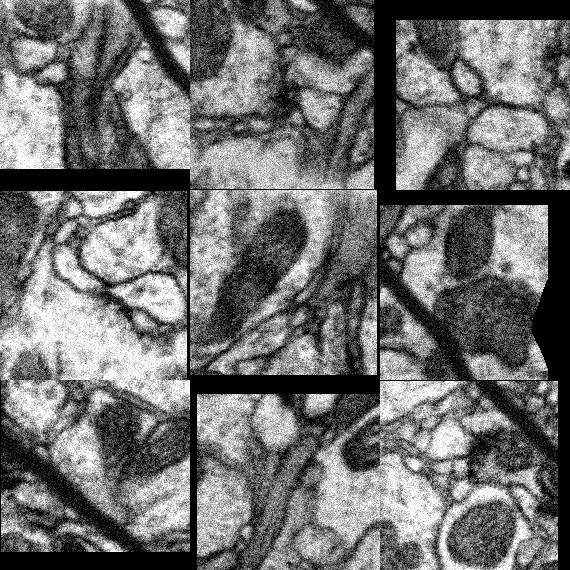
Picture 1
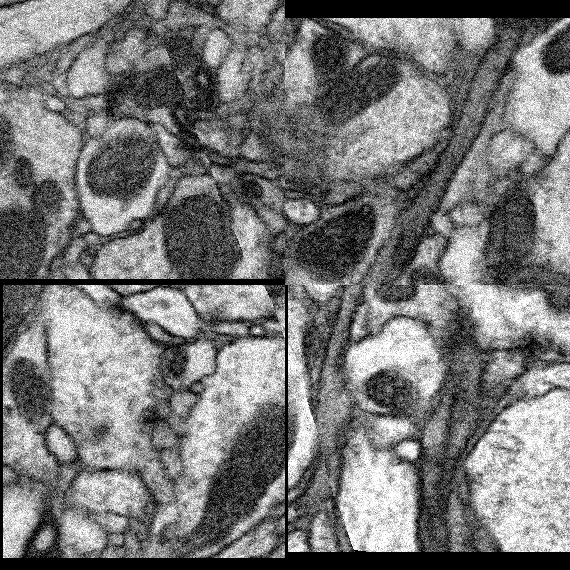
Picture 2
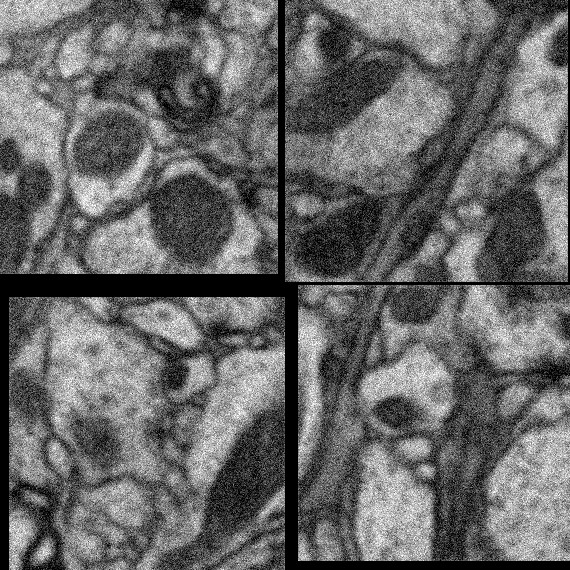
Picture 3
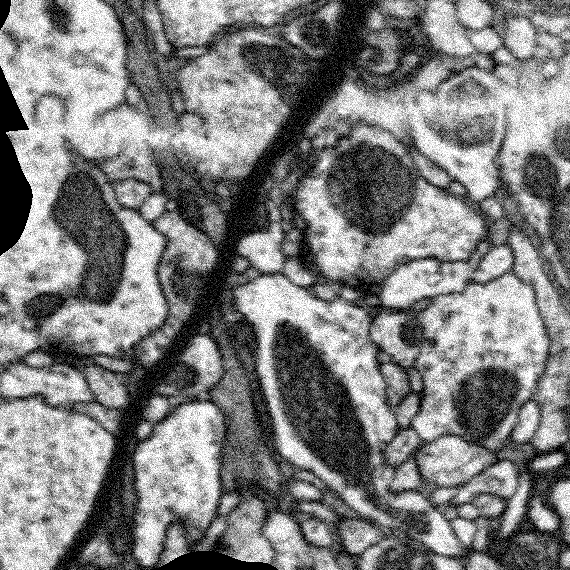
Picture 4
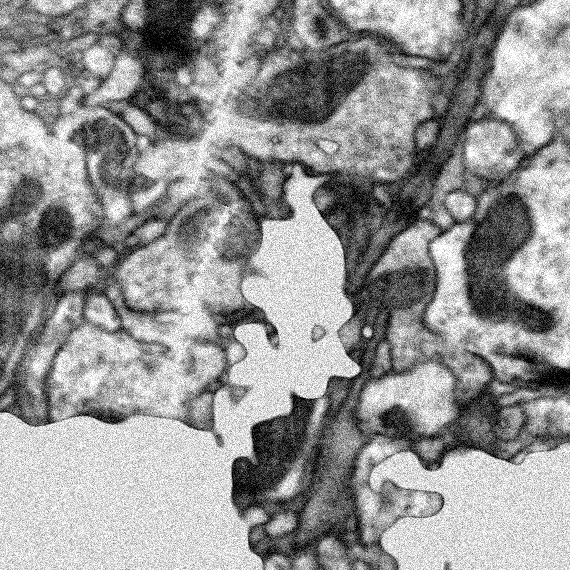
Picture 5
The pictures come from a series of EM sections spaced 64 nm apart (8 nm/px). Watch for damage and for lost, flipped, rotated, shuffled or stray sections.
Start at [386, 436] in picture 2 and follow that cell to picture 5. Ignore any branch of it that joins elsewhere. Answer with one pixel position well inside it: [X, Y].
[432, 450]

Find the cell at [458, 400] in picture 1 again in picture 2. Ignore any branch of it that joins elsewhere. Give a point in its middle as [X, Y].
[75, 49]

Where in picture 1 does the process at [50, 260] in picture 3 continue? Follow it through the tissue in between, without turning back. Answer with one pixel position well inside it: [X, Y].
[67, 230]

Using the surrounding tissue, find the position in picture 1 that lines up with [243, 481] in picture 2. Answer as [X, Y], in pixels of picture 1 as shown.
[253, 277]

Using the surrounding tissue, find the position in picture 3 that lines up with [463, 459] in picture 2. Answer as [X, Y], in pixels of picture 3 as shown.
[479, 482]

